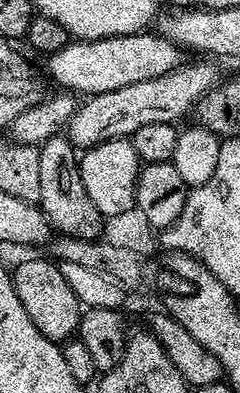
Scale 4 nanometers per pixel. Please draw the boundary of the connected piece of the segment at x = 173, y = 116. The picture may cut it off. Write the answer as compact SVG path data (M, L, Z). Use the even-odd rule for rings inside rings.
M183 63L177 69L173 69L167 75L159 75L159 79L143 79L143 83L130 83L127 87L119 87L116 91L103 91L102 93L95 93L86 96L84 100L80 102L77 106L77 111L74 113L73 118L70 119L67 126L67 136L70 141L73 142L74 146L78 150L84 151L91 148L93 145L98 145L104 141L110 141L111 139L119 139L124 137L126 139L132 138L135 131L139 131L139 127L147 127L150 123L167 123L172 125L174 123L180 122L180 117L185 117L194 112L195 106L204 99L212 89L219 84L219 76L217 77L217 69L213 65L189 65L189 63Z

